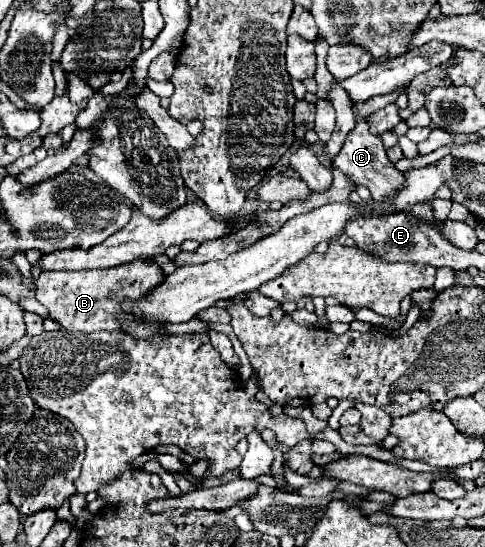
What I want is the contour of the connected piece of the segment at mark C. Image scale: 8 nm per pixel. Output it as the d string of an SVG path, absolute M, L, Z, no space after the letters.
M357 116L355 130L351 130L351 134L347 134L339 154L333 158L331 164L335 168L339 168L343 174L347 174L349 178L353 178L355 184L365 184L371 190L371 196L375 200L393 196L401 186L401 172L391 164L391 160L387 158L383 140L377 134L371 132L369 120L363 118L363 116Z

